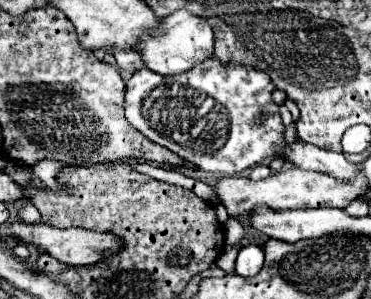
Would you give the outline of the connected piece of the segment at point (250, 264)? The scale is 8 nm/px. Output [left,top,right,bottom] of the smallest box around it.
[234,245,264,277]

